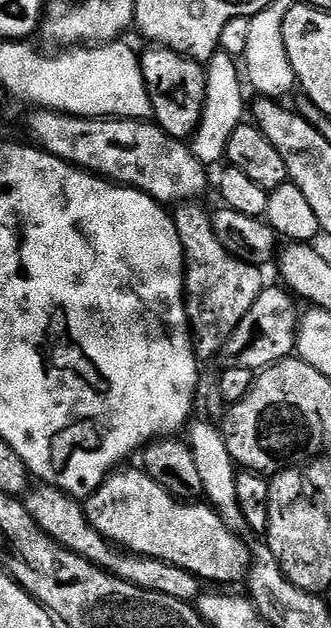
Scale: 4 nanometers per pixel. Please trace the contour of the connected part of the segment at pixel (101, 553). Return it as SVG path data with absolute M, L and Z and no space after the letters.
M39 483L36 486L36 489L34 486L26 494L27 511L35 520L37 527L61 547L93 563L98 569L112 573L117 579L125 583L133 583L133 587L153 591L157 595L169 595L169 599L181 599L188 603L194 602L200 596L201 582L197 575L185 571L185 567L177 567L173 563L165 563L152 557L140 557L138 554L128 553L119 546L112 545L92 527L84 506L76 498L61 492L60 489L54 489L51 485Z

